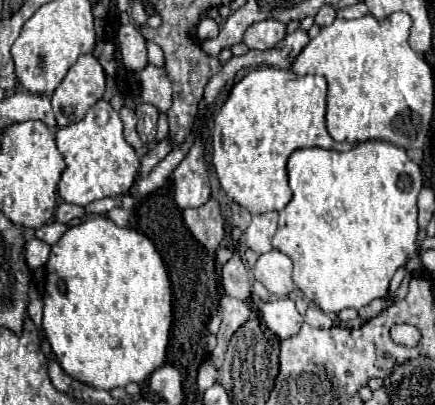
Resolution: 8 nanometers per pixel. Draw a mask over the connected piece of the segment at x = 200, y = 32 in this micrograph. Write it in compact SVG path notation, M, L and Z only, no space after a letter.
M203 17L203 19L197 23L197 37L199 37L201 41L205 41L205 39L215 39L217 33L219 33L219 27L217 27L217 23L215 23L211 17Z

